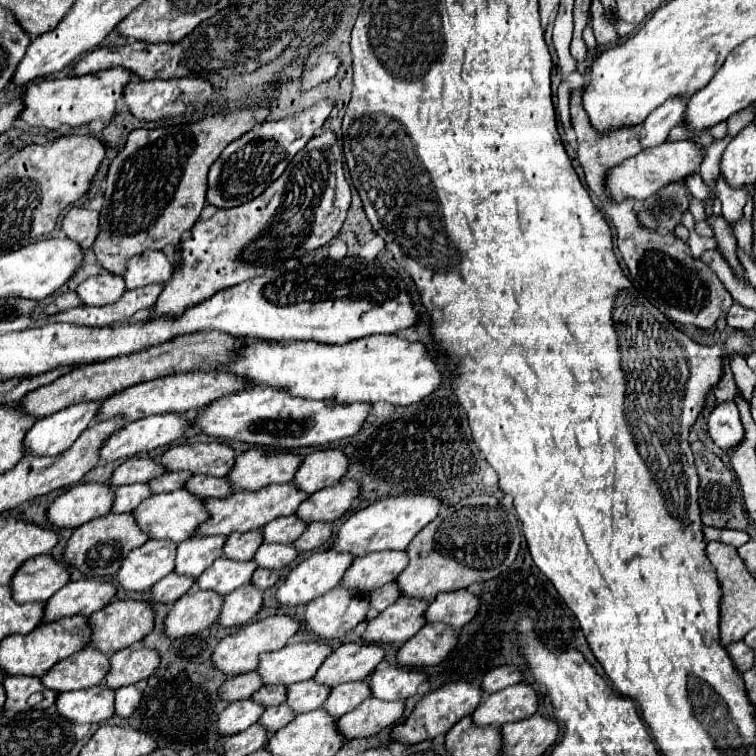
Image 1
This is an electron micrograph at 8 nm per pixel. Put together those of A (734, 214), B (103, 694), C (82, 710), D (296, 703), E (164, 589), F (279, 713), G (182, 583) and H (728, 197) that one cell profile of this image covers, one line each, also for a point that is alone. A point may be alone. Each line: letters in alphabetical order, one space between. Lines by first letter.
A H
B C
D
E G
F

